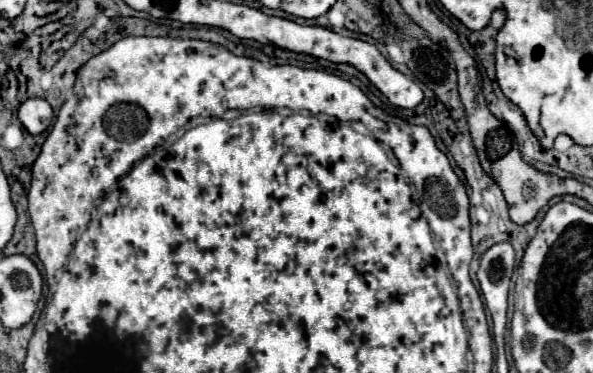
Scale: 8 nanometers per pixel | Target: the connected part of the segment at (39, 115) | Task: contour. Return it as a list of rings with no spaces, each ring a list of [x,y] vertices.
[[[31,97],[31,99],[27,99],[27,101],[23,101],[19,105],[19,119],[21,119],[23,127],[29,133],[39,135],[39,133],[43,133],[51,125],[51,121],[53,121],[53,109],[47,103],[47,99],[43,99],[43,97]]]

